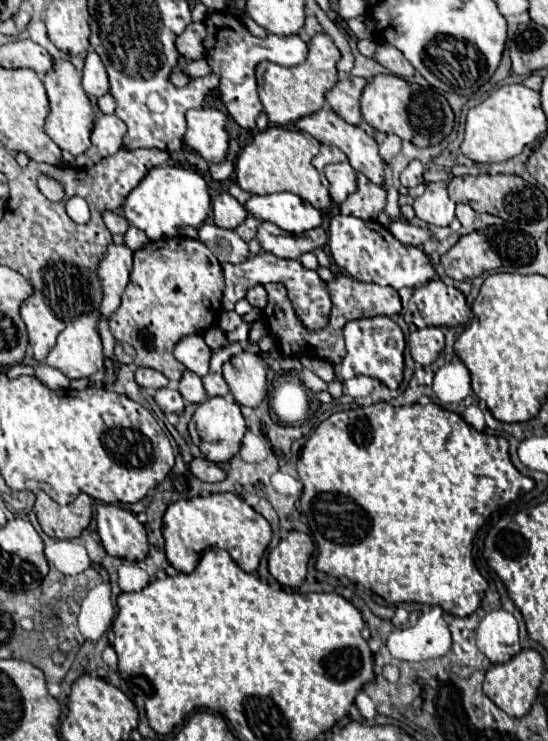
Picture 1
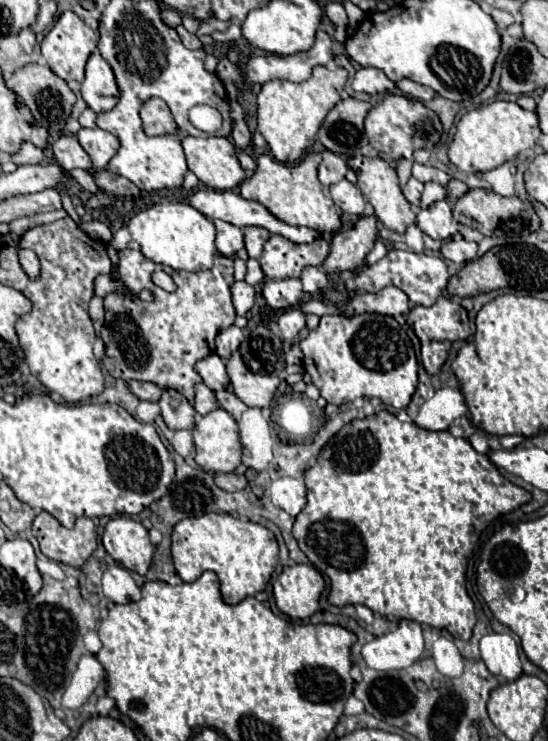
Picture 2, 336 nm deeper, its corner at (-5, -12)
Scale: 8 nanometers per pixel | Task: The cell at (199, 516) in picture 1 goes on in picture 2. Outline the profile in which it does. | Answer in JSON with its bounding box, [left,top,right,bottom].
[171,512,278,604]

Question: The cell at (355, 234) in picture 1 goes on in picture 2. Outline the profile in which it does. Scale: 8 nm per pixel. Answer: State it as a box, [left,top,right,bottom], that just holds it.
[342,250,448,306]

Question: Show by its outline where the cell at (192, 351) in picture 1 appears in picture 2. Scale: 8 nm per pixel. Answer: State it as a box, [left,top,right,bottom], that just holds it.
[196,354,230,390]

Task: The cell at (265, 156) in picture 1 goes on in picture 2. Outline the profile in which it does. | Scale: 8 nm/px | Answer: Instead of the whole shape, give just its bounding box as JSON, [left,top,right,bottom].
[240,152,340,232]

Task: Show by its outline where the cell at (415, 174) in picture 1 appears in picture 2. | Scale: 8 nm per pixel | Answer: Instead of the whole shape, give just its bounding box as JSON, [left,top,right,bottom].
[402,178,424,206]

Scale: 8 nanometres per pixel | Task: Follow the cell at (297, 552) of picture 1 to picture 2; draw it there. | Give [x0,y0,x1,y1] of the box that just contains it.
[274,564,324,620]

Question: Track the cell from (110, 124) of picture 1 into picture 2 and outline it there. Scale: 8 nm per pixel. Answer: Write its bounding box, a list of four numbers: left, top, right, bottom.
[76,128,120,168]

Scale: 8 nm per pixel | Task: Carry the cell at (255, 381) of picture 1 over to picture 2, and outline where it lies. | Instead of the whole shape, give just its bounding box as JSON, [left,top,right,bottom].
[226,352,280,408]

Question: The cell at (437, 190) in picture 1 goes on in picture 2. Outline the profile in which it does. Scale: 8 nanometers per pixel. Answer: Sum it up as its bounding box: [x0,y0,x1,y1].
[416,200,458,240]

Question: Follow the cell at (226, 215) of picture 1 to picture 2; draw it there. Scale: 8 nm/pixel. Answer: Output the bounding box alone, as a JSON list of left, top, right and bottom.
[216,220,244,258]

